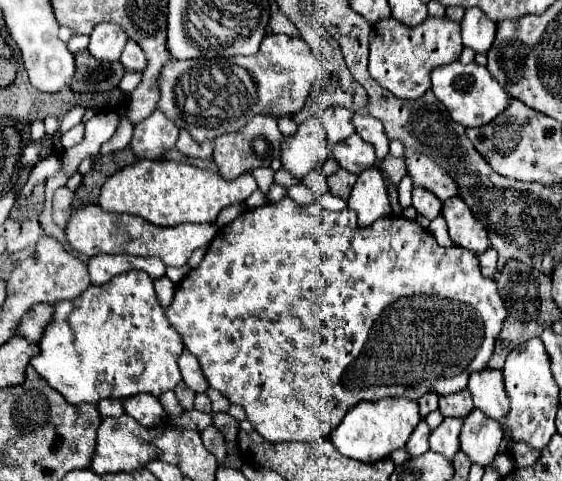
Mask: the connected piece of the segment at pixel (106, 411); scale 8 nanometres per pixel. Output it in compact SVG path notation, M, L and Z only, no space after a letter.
M102 400L102 402L96 404L96 408L98 408L98 414L100 414L102 418L108 418L108 416L118 418L118 416L124 414L124 410L122 410L122 400Z

